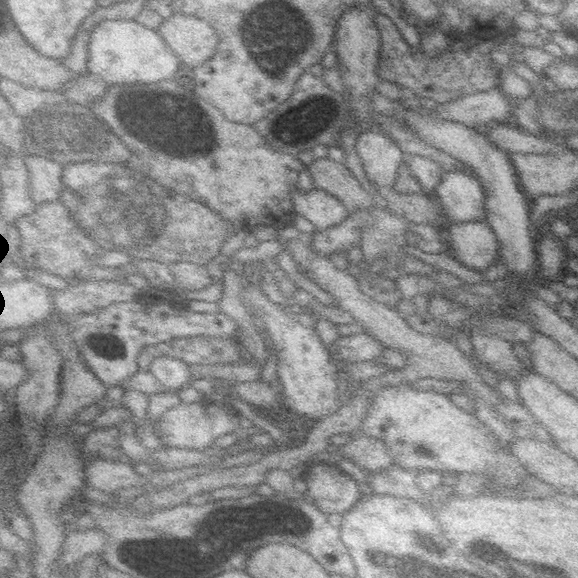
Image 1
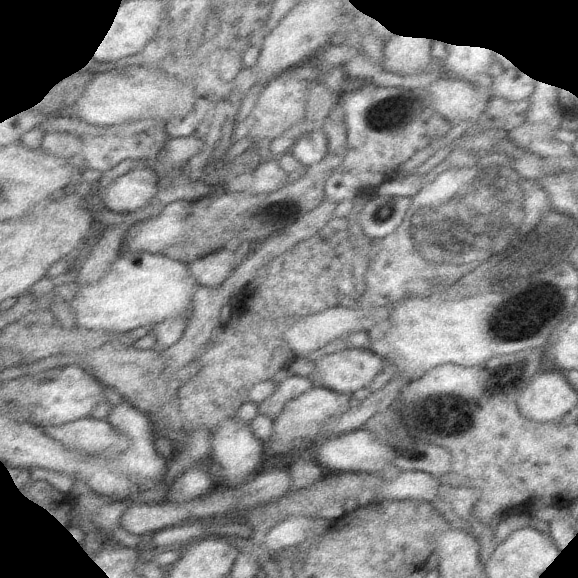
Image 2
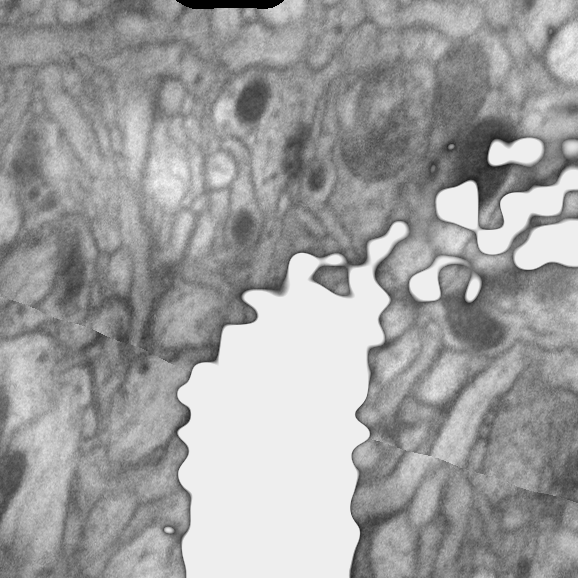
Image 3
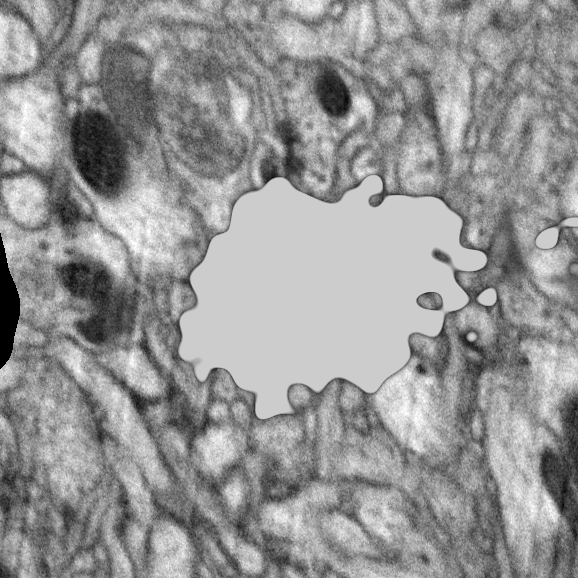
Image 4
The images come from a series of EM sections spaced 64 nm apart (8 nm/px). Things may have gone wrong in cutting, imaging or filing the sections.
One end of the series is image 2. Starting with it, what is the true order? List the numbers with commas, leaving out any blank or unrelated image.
2, 4, 3, 1

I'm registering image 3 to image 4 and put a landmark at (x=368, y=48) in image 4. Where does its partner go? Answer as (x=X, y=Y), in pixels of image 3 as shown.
(x=219, y=51)

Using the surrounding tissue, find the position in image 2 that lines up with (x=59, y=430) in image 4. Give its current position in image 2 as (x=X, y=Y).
(x=367, y=547)

